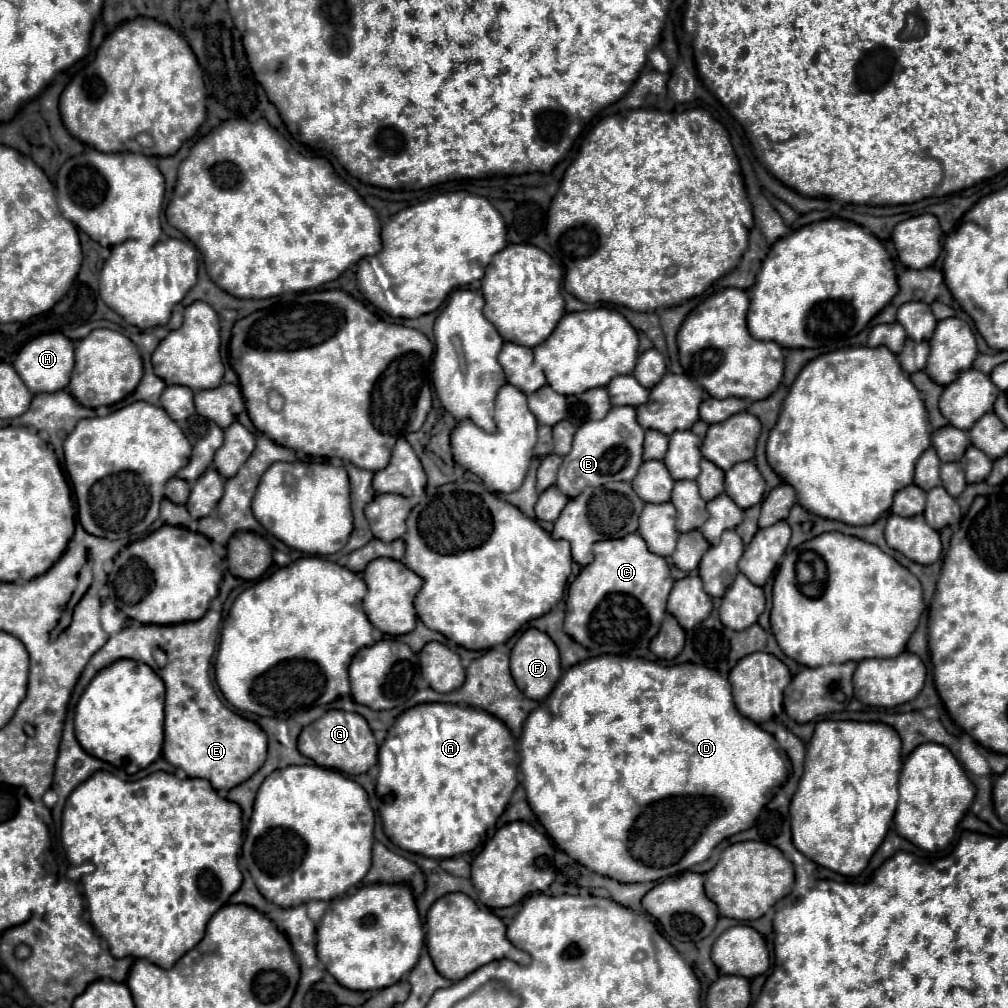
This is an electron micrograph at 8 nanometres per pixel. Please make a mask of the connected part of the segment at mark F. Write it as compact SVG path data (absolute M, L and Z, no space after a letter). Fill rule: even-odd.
M527 628L521 638L517 640L517 644L513 646L511 652L511 674L517 682L517 686L521 686L521 692L527 698L533 700L543 700L549 696L549 692L553 690L553 686L557 684L559 676L561 676L561 662L559 662L559 650L555 646L555 642L541 630L537 628Z

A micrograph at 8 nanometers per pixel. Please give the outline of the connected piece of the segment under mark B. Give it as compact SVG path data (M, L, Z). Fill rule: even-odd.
M613 406L603 420L581 424L573 438L571 452L563 458L557 472L557 486L569 498L575 498L587 486L603 486L607 482L631 482L643 462L643 434L633 406Z

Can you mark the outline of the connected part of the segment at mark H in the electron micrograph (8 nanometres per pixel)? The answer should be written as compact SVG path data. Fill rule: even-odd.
M61 332L41 334L21 348L13 366L15 366L17 374L21 374L21 380L25 382L25 386L29 386L29 390L33 394L59 392L59 390L65 390L69 386L69 378L71 378L73 364L75 364L73 352L75 352L73 342L67 336L63 336Z

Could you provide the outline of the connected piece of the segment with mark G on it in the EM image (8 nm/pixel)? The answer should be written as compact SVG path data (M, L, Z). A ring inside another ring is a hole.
M329 710L317 722L303 728L299 734L299 752L311 758L317 766L333 768L343 774L363 774L377 762L377 742L367 720L355 712L345 710Z

